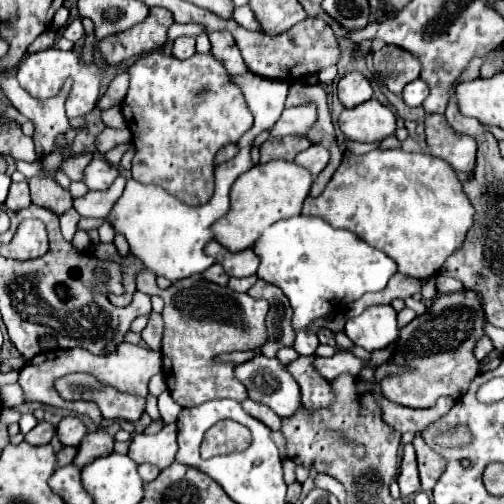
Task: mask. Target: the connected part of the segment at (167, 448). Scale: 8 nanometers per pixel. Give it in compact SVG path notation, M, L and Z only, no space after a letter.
M164 424L164 428L154 436L136 434L130 442L128 456L132 460L136 460L138 464L148 462L148 464L154 464L160 470L164 470L176 458L176 450L178 450L176 432L178 432L176 424Z

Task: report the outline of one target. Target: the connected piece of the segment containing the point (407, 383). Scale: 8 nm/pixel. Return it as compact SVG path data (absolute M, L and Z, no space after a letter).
M462 290L434 298L432 306L424 314L416 316L400 330L390 364L398 364L408 370L382 378L382 396L408 408L430 408L440 396L460 398L480 370L474 346L484 336L484 324L484 308L476 292Z

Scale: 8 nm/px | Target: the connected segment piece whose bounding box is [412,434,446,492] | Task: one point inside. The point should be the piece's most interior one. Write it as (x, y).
(430, 465)

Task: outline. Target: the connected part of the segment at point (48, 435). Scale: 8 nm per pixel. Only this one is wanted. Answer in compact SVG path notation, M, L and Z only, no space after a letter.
M38 422L38 426L24 436L24 440L26 440L28 444L32 444L32 446L50 444L54 432L56 432L56 428L54 428L50 422Z

